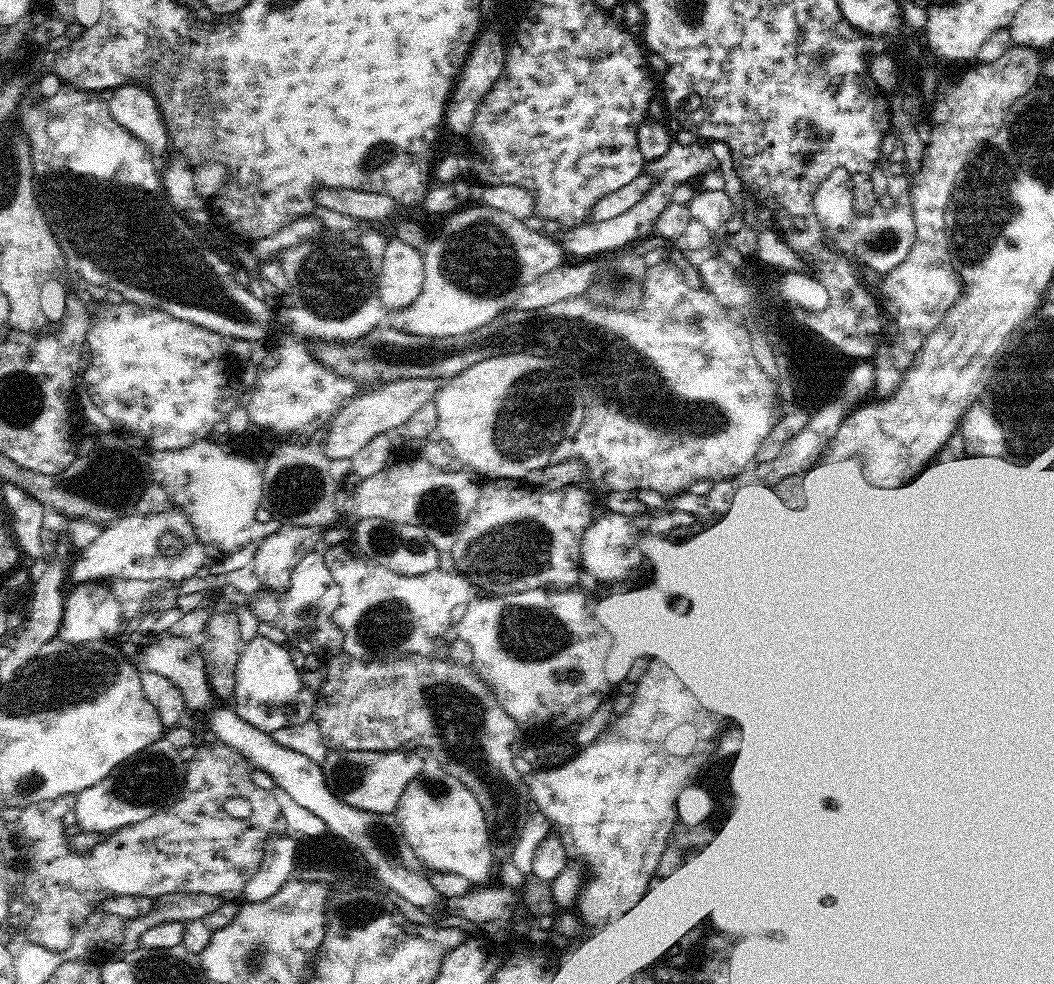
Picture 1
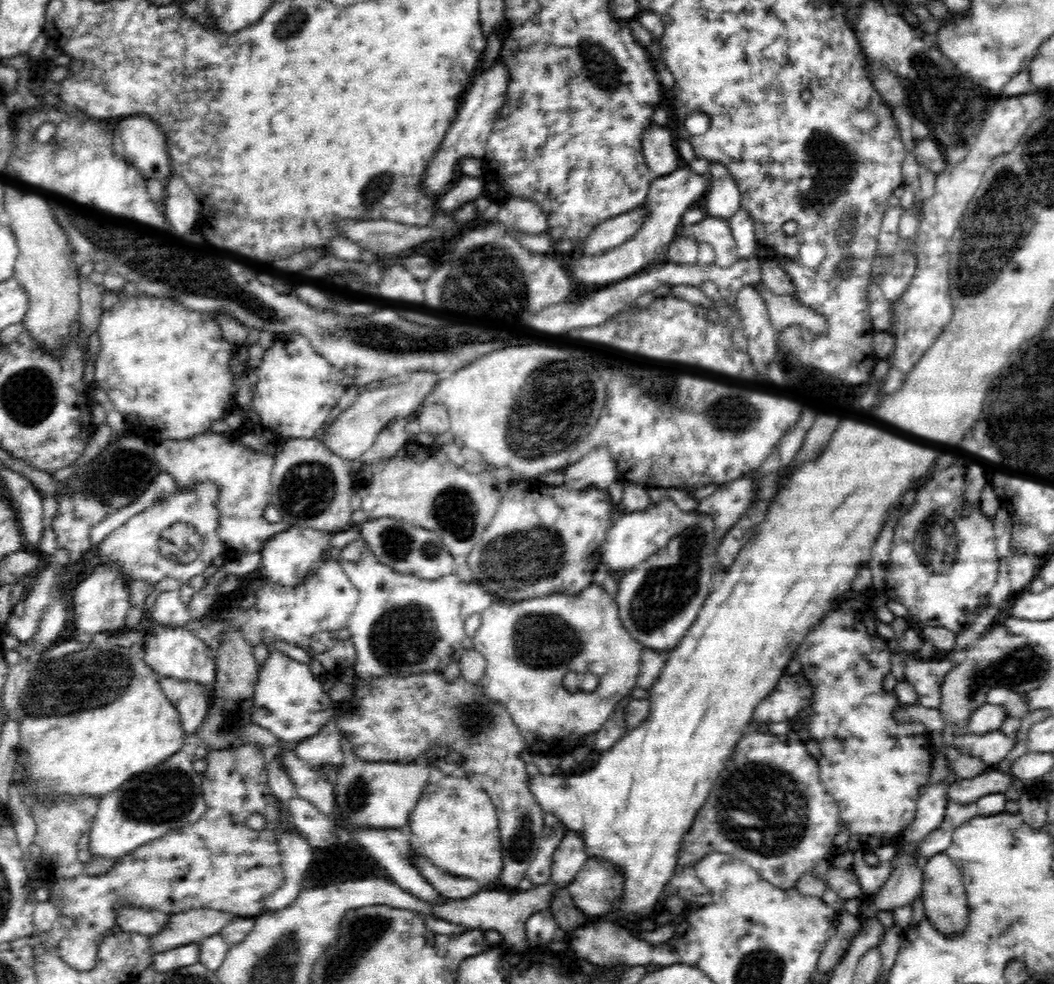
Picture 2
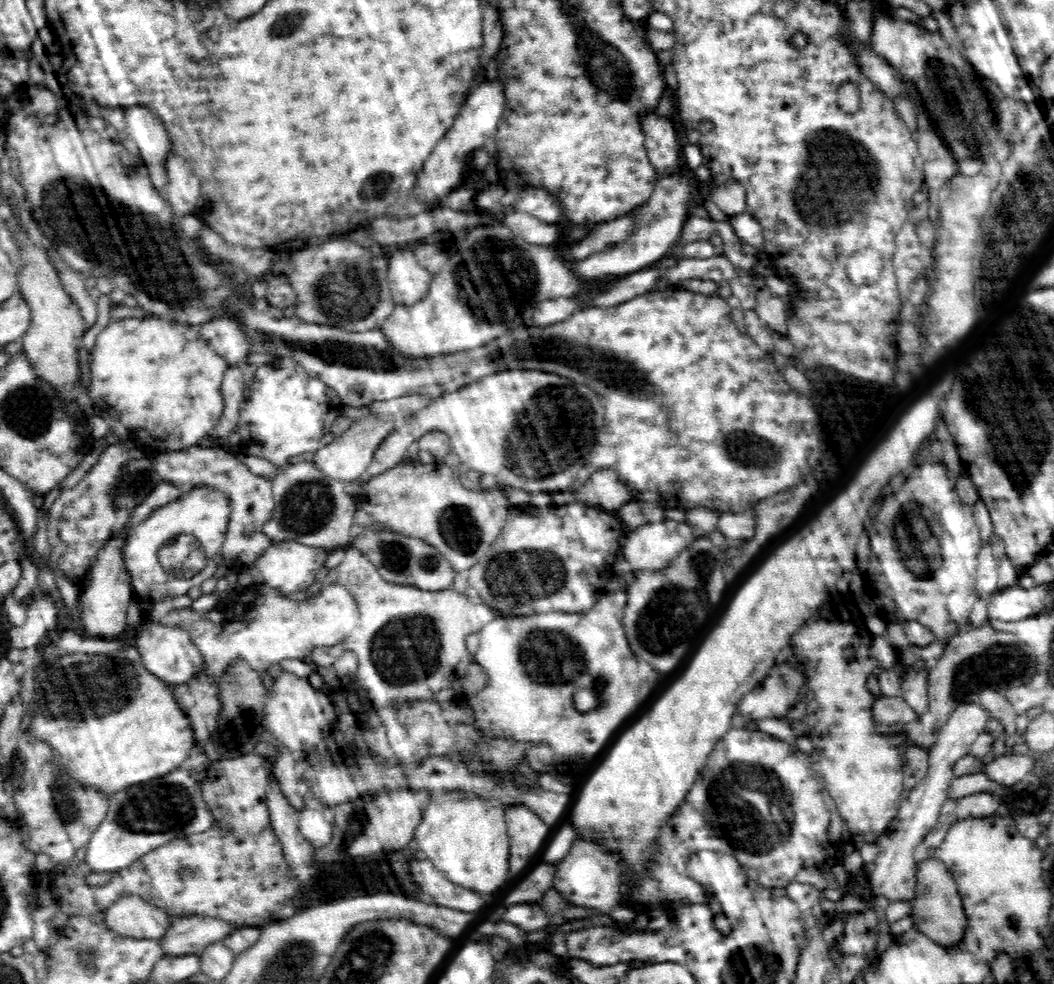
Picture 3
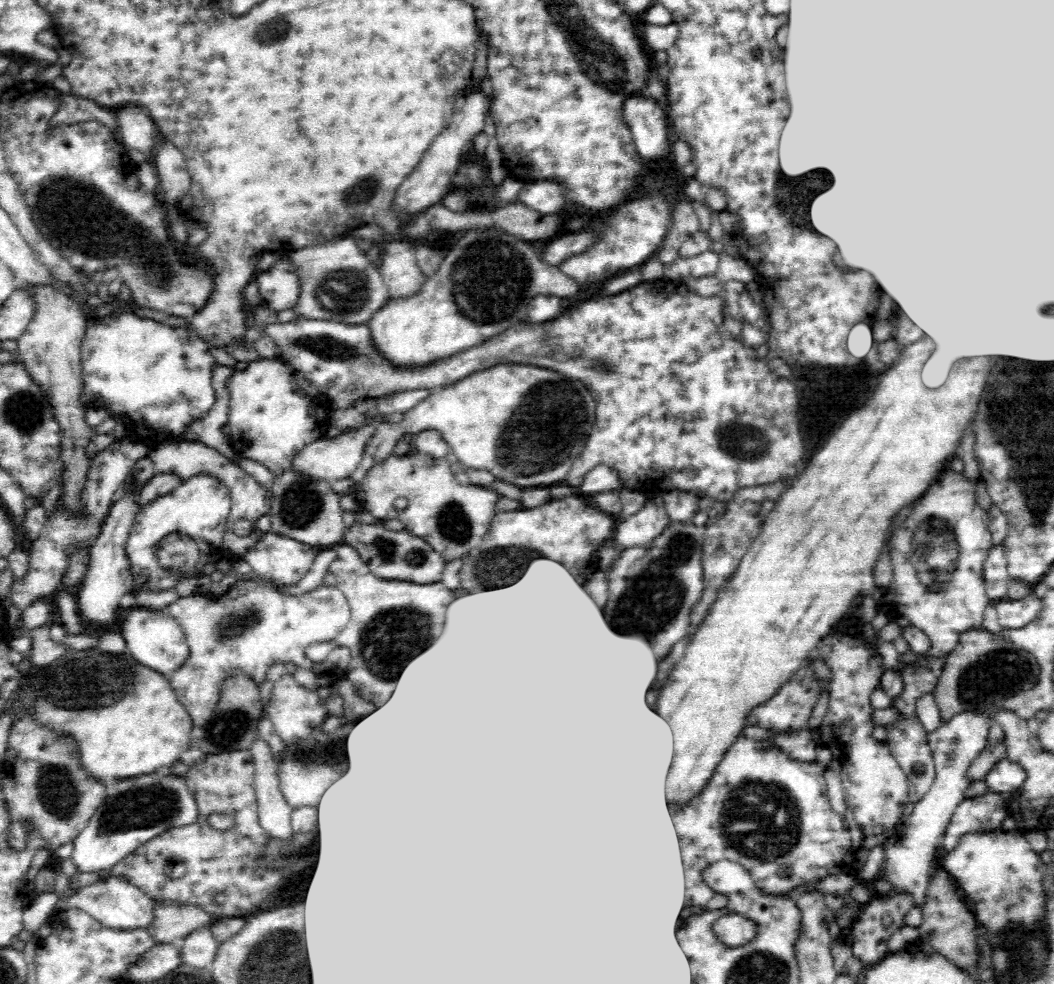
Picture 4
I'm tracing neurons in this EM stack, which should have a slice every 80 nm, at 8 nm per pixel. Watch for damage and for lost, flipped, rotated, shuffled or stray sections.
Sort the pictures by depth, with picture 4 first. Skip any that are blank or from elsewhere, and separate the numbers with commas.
4, 3, 2, 1

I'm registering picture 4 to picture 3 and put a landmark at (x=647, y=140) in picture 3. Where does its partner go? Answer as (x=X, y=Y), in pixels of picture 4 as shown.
(x=640, y=134)

